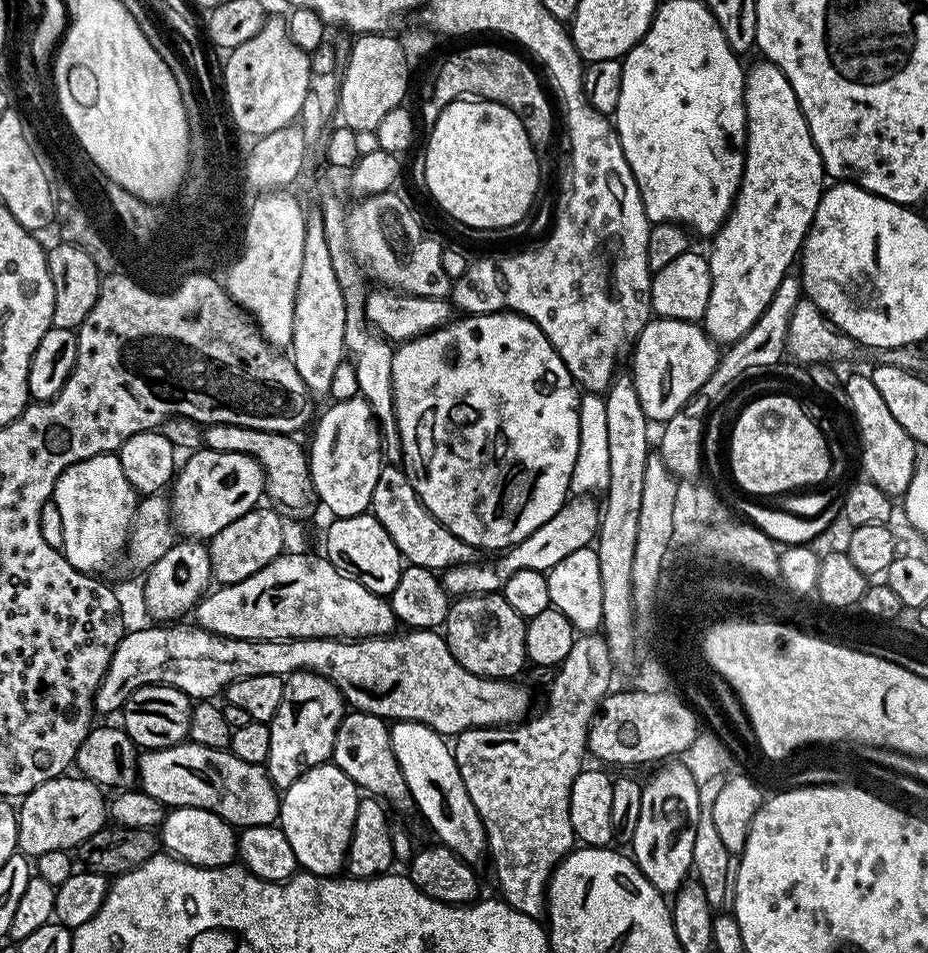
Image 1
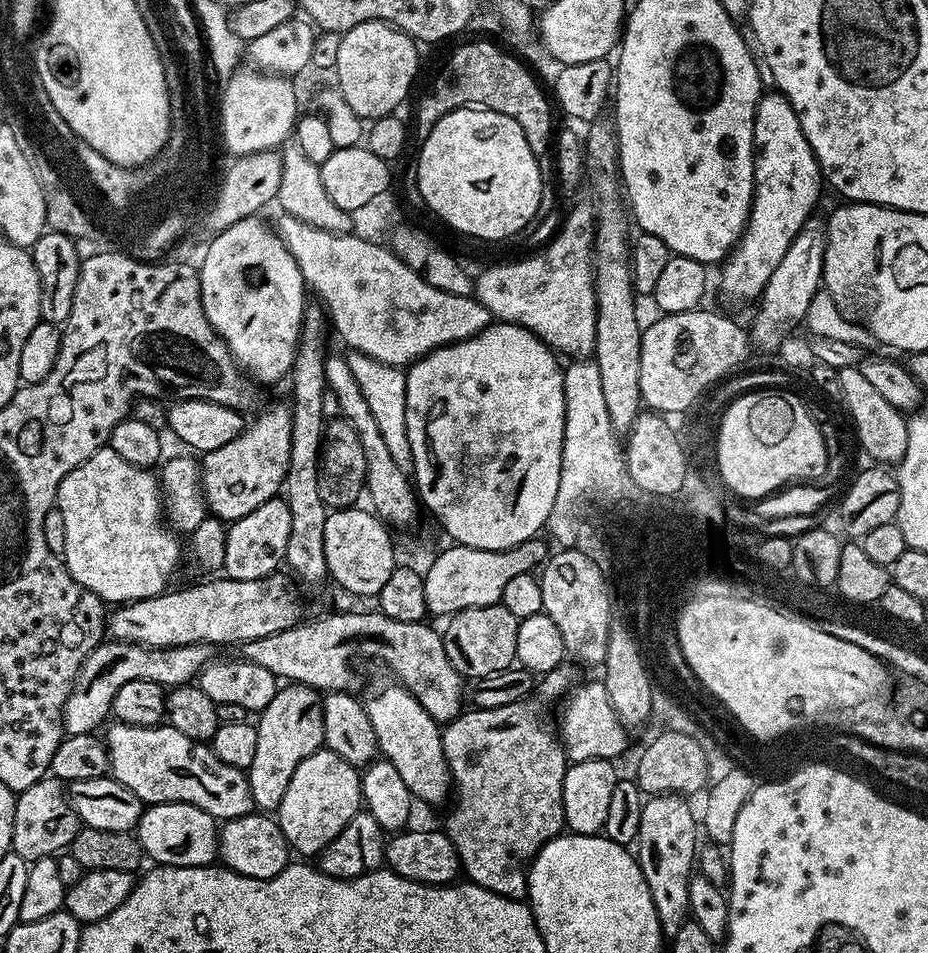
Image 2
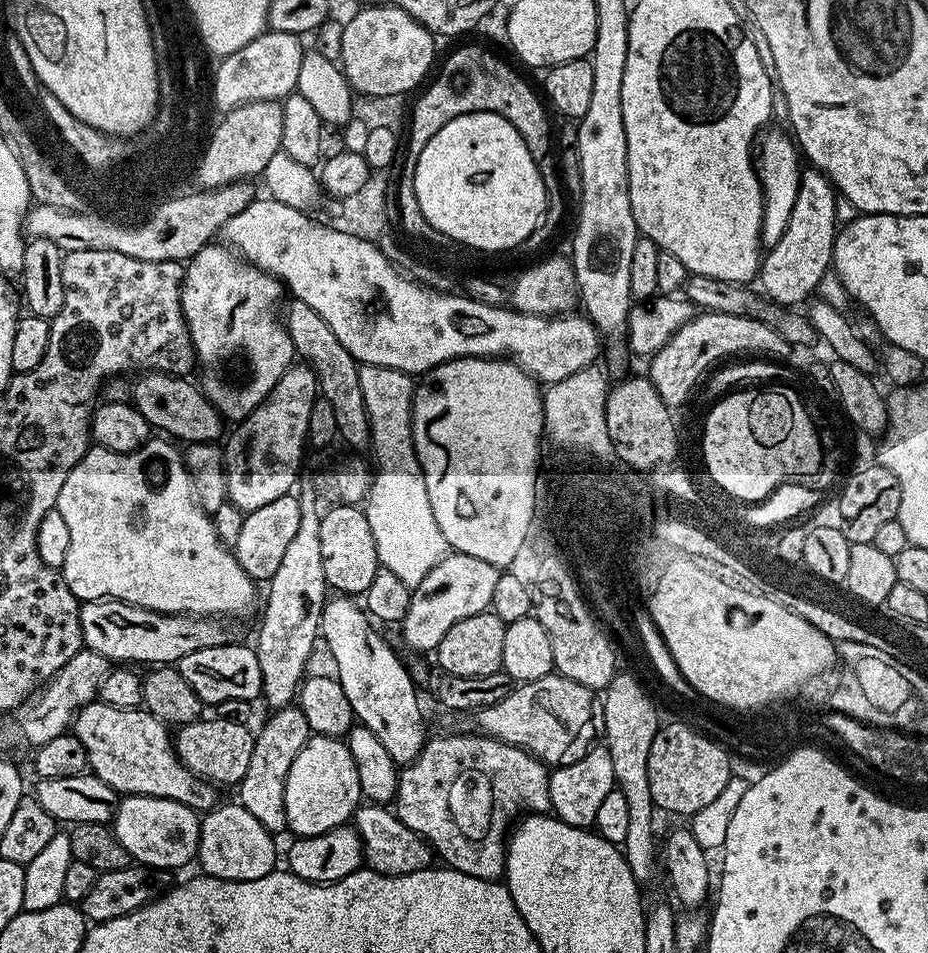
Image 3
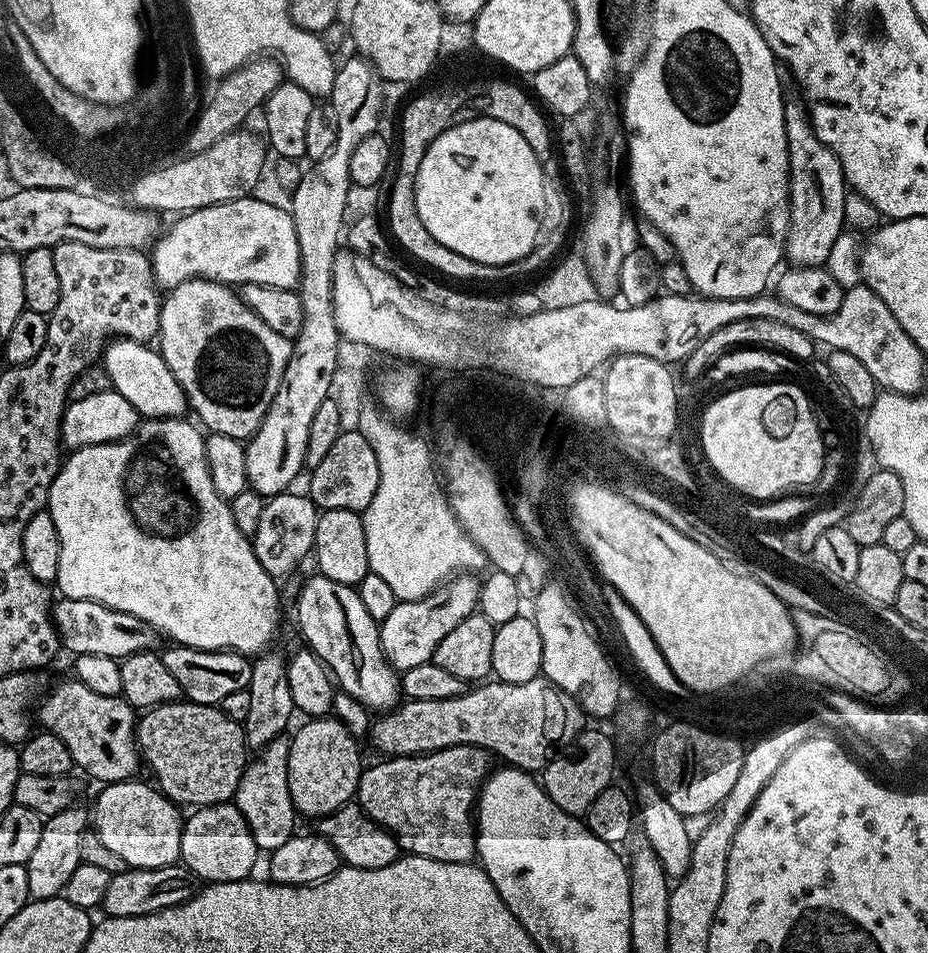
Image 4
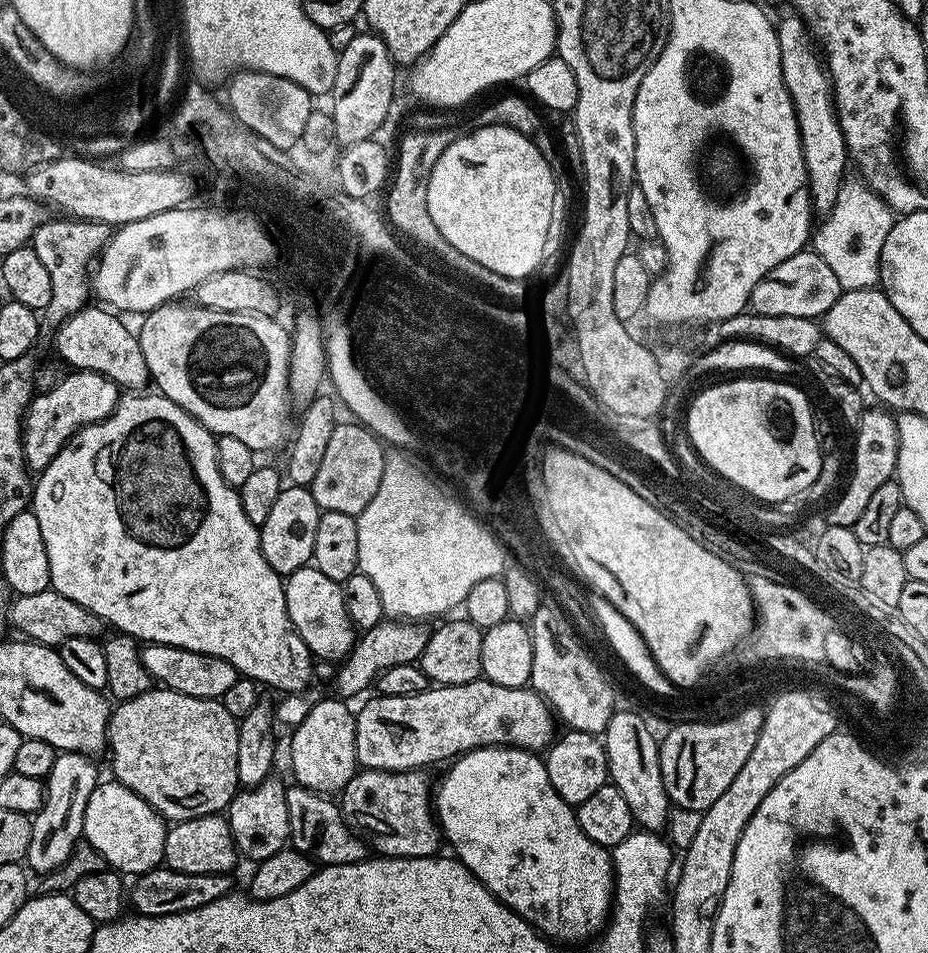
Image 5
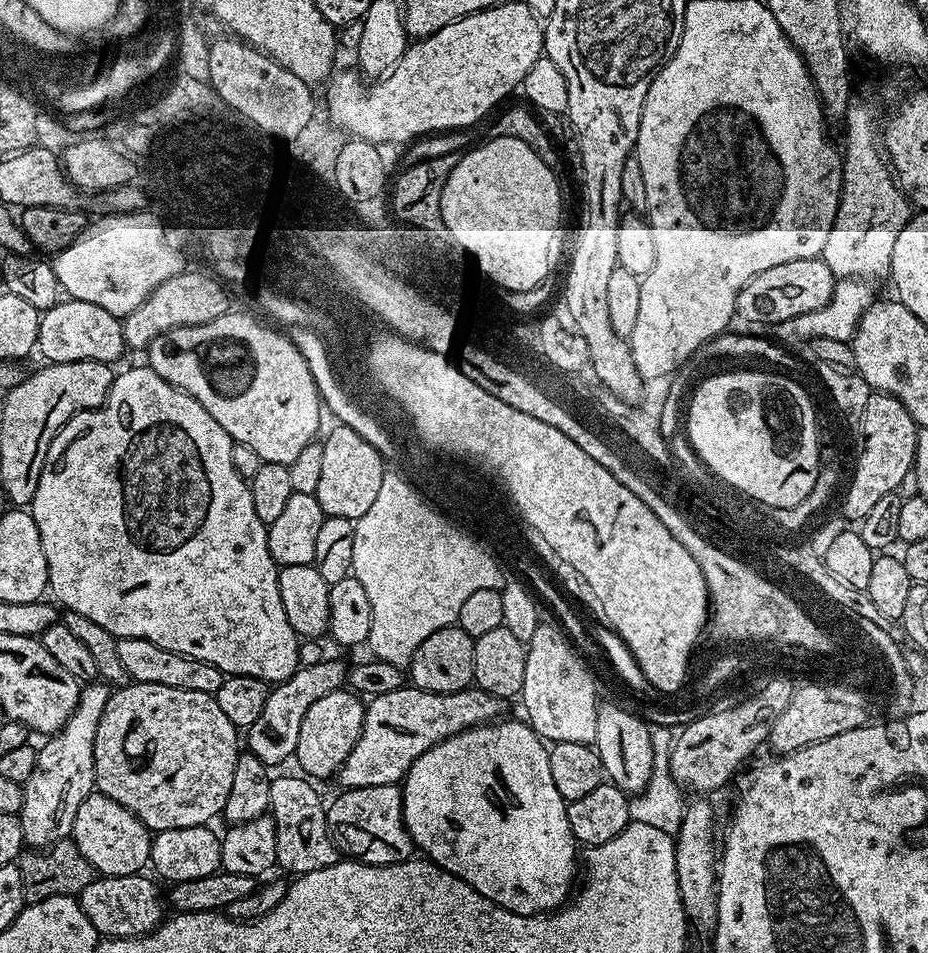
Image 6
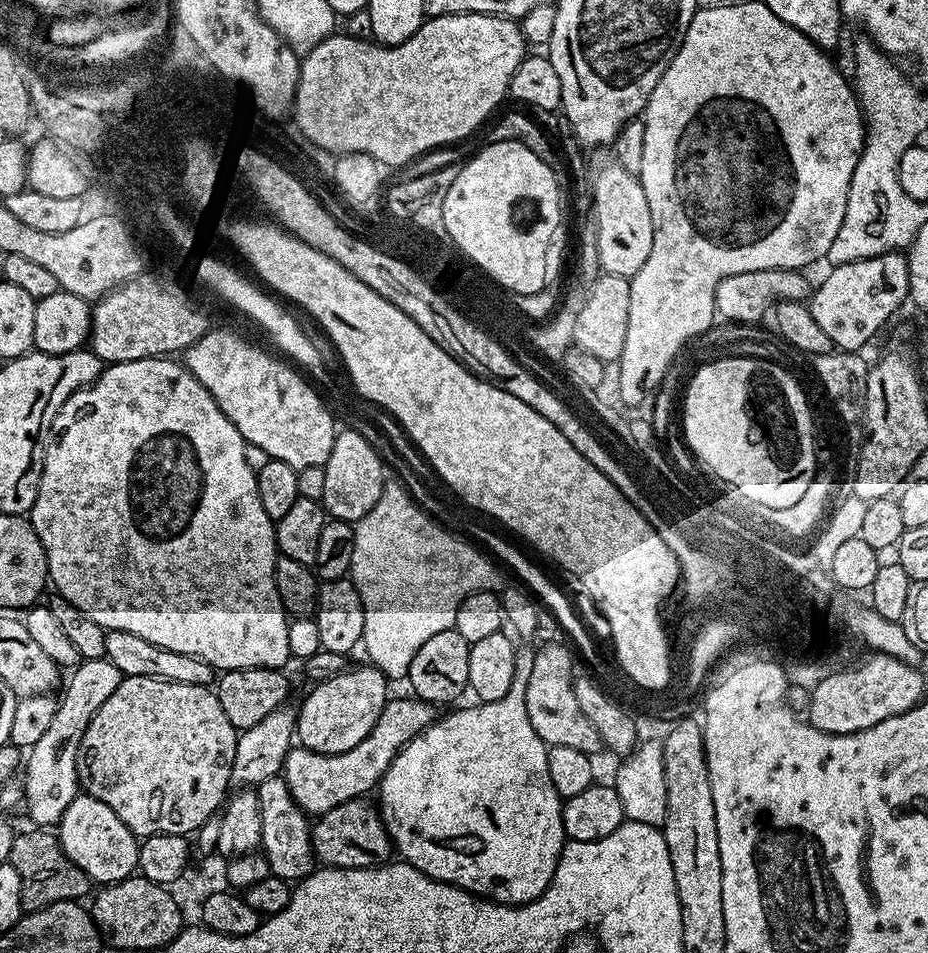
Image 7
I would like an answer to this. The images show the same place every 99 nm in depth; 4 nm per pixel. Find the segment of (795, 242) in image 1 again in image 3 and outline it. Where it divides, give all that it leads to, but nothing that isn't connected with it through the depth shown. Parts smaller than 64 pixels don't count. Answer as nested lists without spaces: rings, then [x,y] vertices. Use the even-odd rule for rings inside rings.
[[[768,126],[757,135],[754,141],[754,163],[756,177],[760,179],[760,189],[764,195],[764,213],[762,214],[762,230],[760,239],[771,246],[782,238],[786,230],[786,222],[790,222],[790,213],[794,210],[794,202],[798,199],[798,186],[802,171],[802,153],[796,147],[795,139],[787,131]]]

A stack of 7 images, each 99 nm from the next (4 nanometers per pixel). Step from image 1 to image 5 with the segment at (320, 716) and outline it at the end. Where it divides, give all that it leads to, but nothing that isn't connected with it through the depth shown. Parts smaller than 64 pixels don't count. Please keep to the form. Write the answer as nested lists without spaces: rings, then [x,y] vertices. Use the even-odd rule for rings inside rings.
[[[269,778],[258,786],[237,791],[226,809],[226,819],[236,843],[236,851],[251,862],[270,858],[289,843],[290,814],[286,810],[288,788],[276,779]]]

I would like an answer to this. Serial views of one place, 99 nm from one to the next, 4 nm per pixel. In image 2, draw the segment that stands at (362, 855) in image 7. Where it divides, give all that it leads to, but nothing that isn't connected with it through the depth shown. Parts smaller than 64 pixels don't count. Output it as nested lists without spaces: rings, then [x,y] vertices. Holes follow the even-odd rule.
[[[532,698],[511,702],[509,705],[498,706],[496,709],[477,708],[475,706],[461,711],[460,715],[443,725],[440,737],[442,738],[442,750],[448,763],[448,773],[452,776],[454,785],[454,800],[456,796],[456,809],[448,816],[448,821],[442,824],[443,831],[447,832],[450,842],[454,842],[454,850],[458,850],[458,858],[462,865],[462,872],[471,883],[482,886],[494,894],[509,896],[512,900],[524,900],[528,891],[528,865],[536,856],[536,852],[547,840],[553,840],[555,836],[565,831],[564,807],[562,806],[562,782],[570,763],[563,743],[552,728],[544,720],[539,720],[540,712]]]

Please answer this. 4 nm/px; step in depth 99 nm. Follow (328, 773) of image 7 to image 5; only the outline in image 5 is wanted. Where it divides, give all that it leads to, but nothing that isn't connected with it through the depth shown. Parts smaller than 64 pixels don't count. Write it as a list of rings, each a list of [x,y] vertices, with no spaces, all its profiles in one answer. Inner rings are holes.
[[[483,678],[474,682],[465,684],[441,684],[439,686],[429,686],[422,693],[407,694],[405,697],[373,695],[373,700],[368,700],[361,706],[360,712],[355,713],[356,718],[356,762],[361,769],[369,768],[370,770],[386,770],[387,772],[411,772],[413,770],[424,770],[429,766],[427,764],[436,764],[439,760],[445,762],[451,761],[457,756],[462,756],[466,752],[472,751],[473,748],[526,748],[529,750],[544,750],[553,743],[552,720],[554,724],[554,712],[549,708],[537,692],[533,692],[531,687],[507,688],[492,684],[489,680]]]

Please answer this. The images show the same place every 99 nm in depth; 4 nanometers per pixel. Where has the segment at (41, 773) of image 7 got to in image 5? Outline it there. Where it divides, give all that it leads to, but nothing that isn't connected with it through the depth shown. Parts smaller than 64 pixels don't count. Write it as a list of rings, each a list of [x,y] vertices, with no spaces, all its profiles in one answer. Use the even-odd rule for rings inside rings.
[[[60,752],[55,757],[44,784],[44,803],[31,817],[32,833],[26,864],[33,873],[58,870],[58,866],[70,858],[70,850],[74,850],[84,835],[86,802],[90,802],[90,794],[98,783],[96,768],[88,760],[91,759],[82,752]]]

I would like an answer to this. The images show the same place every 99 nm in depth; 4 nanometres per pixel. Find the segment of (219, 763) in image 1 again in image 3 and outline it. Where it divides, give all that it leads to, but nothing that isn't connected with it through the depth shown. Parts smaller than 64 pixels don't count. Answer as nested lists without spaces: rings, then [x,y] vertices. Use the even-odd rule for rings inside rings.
[[[93,702],[81,708],[74,717],[74,735],[85,748],[87,767],[93,776],[108,783],[115,792],[130,796],[157,796],[182,802],[197,810],[211,810],[218,803],[217,785],[199,777],[176,755],[173,737],[166,724],[151,713],[137,708],[116,708],[114,705]]]

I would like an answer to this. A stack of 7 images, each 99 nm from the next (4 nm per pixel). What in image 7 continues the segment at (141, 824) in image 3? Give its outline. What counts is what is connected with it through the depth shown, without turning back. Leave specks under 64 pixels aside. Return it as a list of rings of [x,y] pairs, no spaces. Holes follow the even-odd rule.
[[[77,794],[74,802],[66,806],[66,814],[62,814],[58,835],[70,862],[74,862],[74,866],[82,869],[97,885],[117,884],[137,871],[140,840],[124,825],[122,818],[118,818],[106,802],[98,802],[98,798]]]

